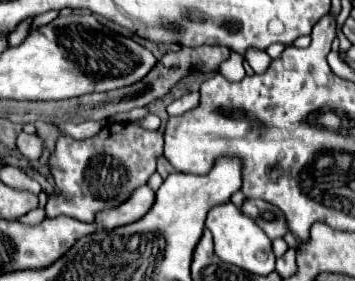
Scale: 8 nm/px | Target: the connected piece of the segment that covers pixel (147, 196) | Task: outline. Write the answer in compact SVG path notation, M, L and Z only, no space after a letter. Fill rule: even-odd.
M141 186L121 206L101 212L95 222L105 230L113 230L113 228L137 222L141 220L141 216L145 216L145 212L149 212L149 208L153 206L153 200L155 200L155 190L151 190L149 186Z

